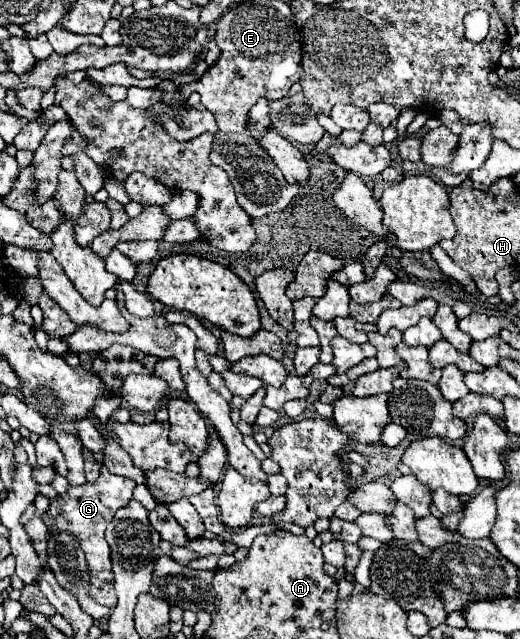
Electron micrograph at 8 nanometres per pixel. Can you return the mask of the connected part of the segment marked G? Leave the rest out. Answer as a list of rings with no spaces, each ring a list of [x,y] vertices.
[[[103,467],[101,475],[95,483],[69,487],[67,493],[63,493],[59,499],[51,501],[51,505],[49,505],[49,515],[55,517],[57,529],[61,531],[61,527],[63,527],[63,531],[69,531],[71,535],[75,535],[79,539],[81,549],[85,551],[87,565],[91,569],[91,597],[97,603],[107,605],[107,607],[115,607],[117,597],[113,591],[113,575],[111,575],[111,561],[109,561],[109,545],[105,541],[105,527],[113,519],[119,505],[127,505],[131,501],[133,487],[135,487],[135,481],[131,481],[127,477],[111,475],[111,471],[107,471],[107,467]]]

